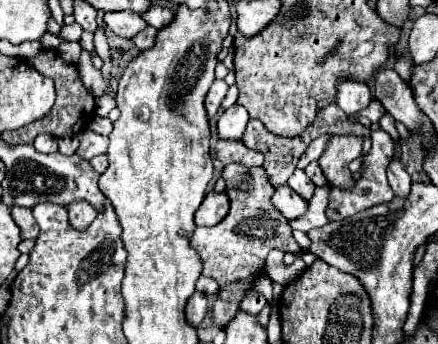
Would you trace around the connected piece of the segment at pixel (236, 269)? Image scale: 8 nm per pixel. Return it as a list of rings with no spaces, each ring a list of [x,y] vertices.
[[[227,165],[223,169],[223,179],[227,181],[227,195],[231,201],[227,217],[213,227],[195,227],[191,237],[187,237],[203,261],[203,275],[215,279],[219,285],[227,285],[227,281],[239,281],[255,273],[255,269],[261,269],[271,249],[301,251],[291,235],[289,221],[279,217],[271,205],[275,187],[263,177],[263,167],[243,169],[241,165]]]

